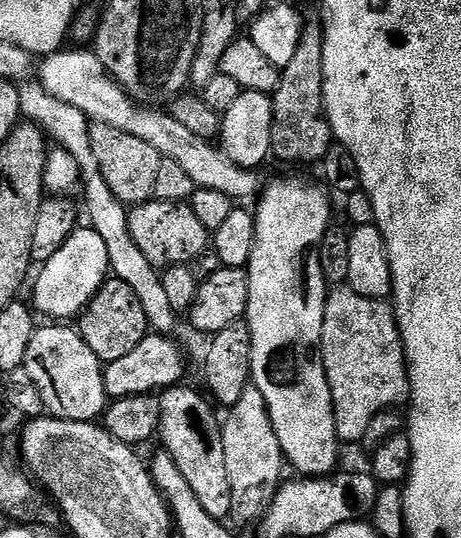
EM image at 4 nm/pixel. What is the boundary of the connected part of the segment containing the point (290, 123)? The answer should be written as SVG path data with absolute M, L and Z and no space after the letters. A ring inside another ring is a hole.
M318 17L304 21L301 44L297 44L293 60L282 67L273 101L272 155L283 162L322 163L325 152L333 145L333 135L323 103L323 24Z

